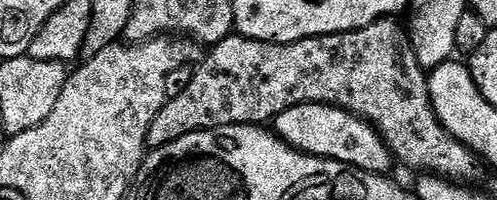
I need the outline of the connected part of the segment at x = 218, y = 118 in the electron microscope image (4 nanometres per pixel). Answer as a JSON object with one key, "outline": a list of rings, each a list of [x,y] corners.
{"outline":[[[393,17],[381,18],[359,30],[345,30],[343,34],[321,34],[315,38],[305,38],[299,42],[261,42],[260,40],[244,38],[241,34],[234,32],[231,33],[230,37],[220,40],[214,46],[209,47],[208,53],[203,57],[200,65],[195,70],[198,71],[187,80],[186,87],[175,98],[174,95],[167,97],[164,108],[160,108],[160,112],[156,112],[156,120],[152,120],[152,128],[148,128],[146,133],[146,144],[150,150],[158,150],[164,144],[172,144],[172,140],[180,140],[180,136],[188,136],[192,132],[200,132],[201,130],[215,130],[225,126],[270,124],[273,123],[276,116],[280,116],[280,112],[288,112],[288,108],[296,108],[300,104],[311,102],[312,104],[338,106],[341,110],[352,112],[357,118],[371,122],[378,129],[379,136],[386,141],[386,147],[390,149],[390,153],[394,155],[399,163],[403,162],[410,170],[422,170],[418,172],[426,176],[446,178],[447,181],[457,184],[472,184],[468,182],[474,182],[478,178],[478,166],[480,167],[478,155],[473,154],[463,142],[456,140],[440,124],[440,120],[432,108],[427,71],[423,70],[420,60],[416,60],[416,52],[410,43],[407,27],[403,23],[401,26],[398,20],[395,20]]]}

